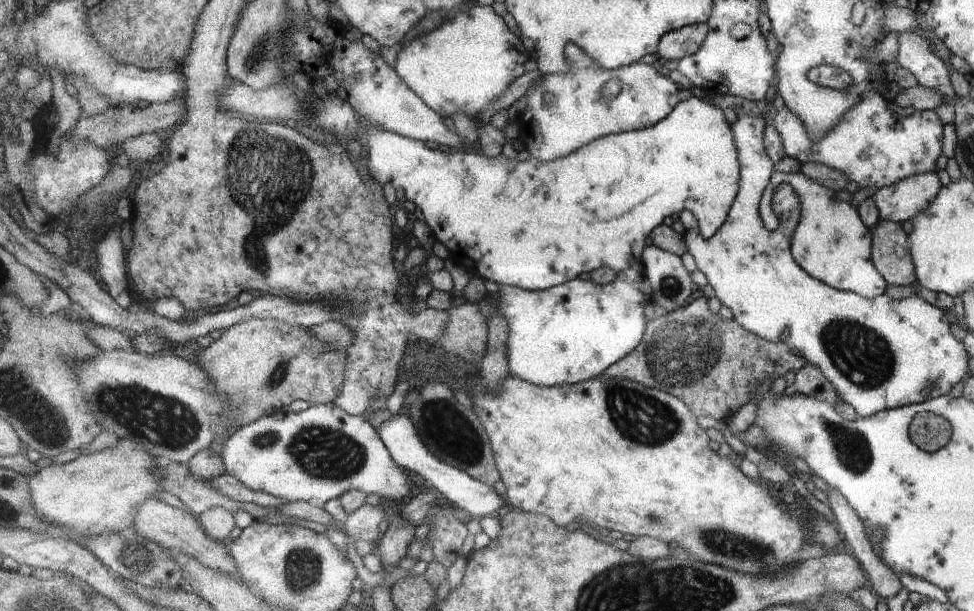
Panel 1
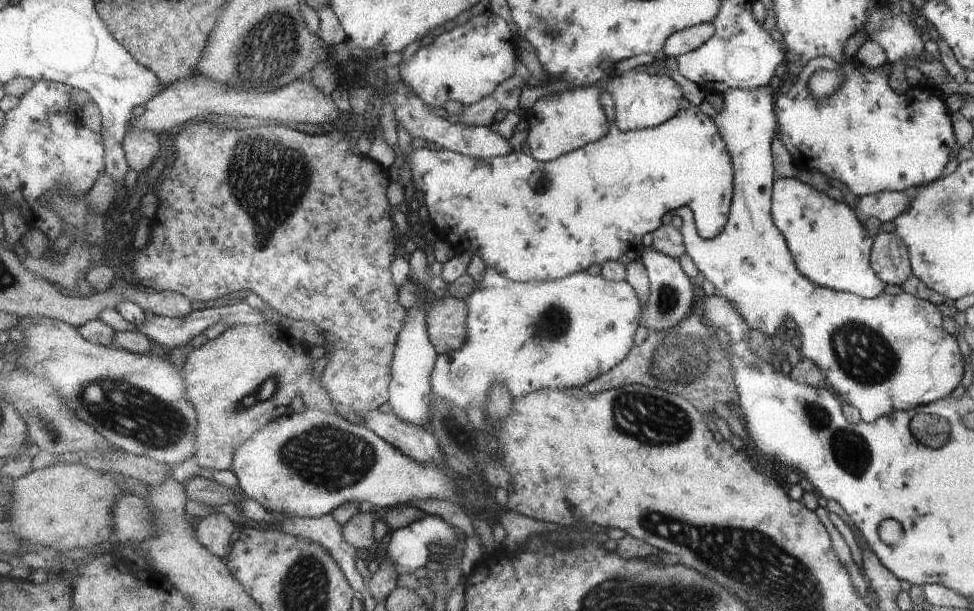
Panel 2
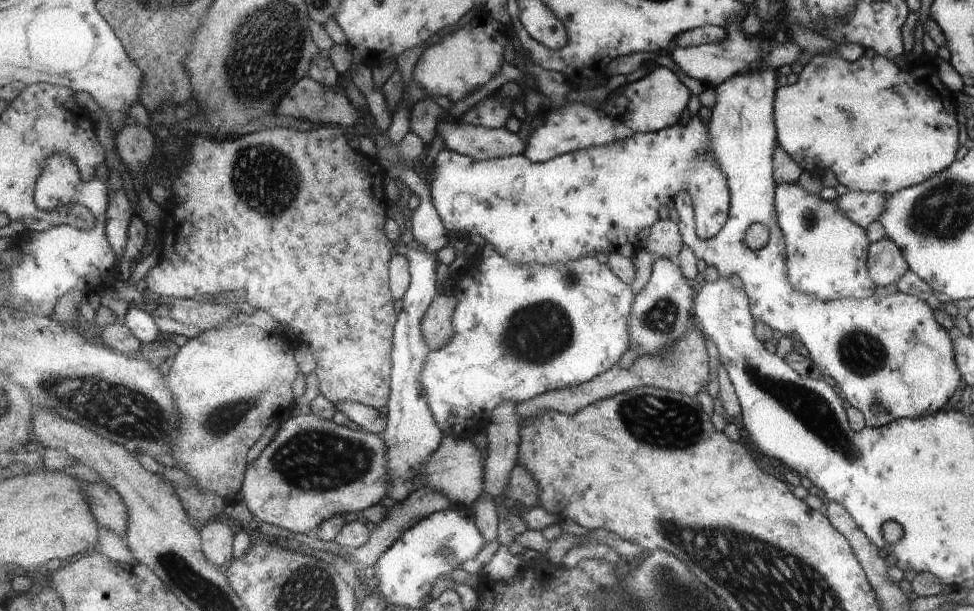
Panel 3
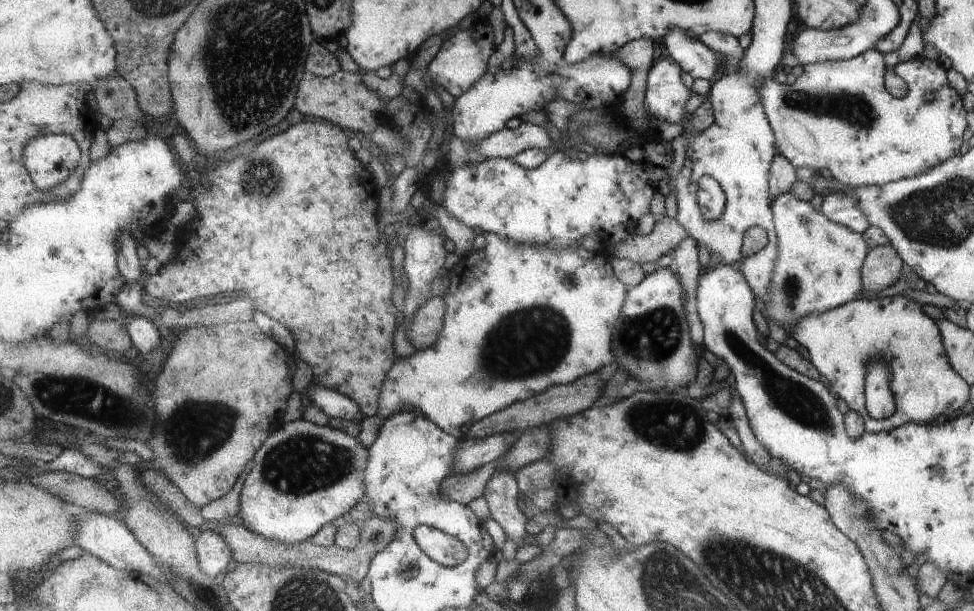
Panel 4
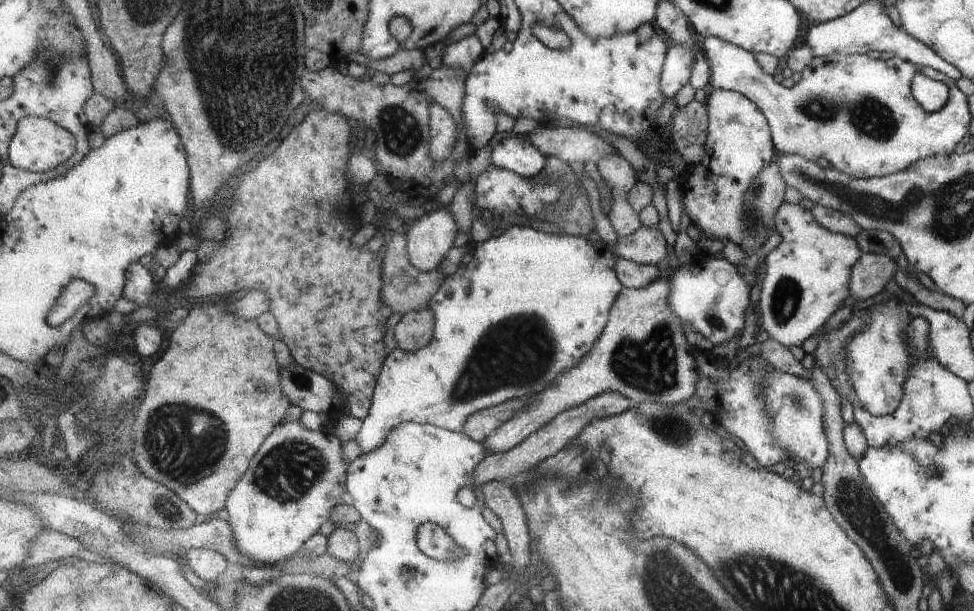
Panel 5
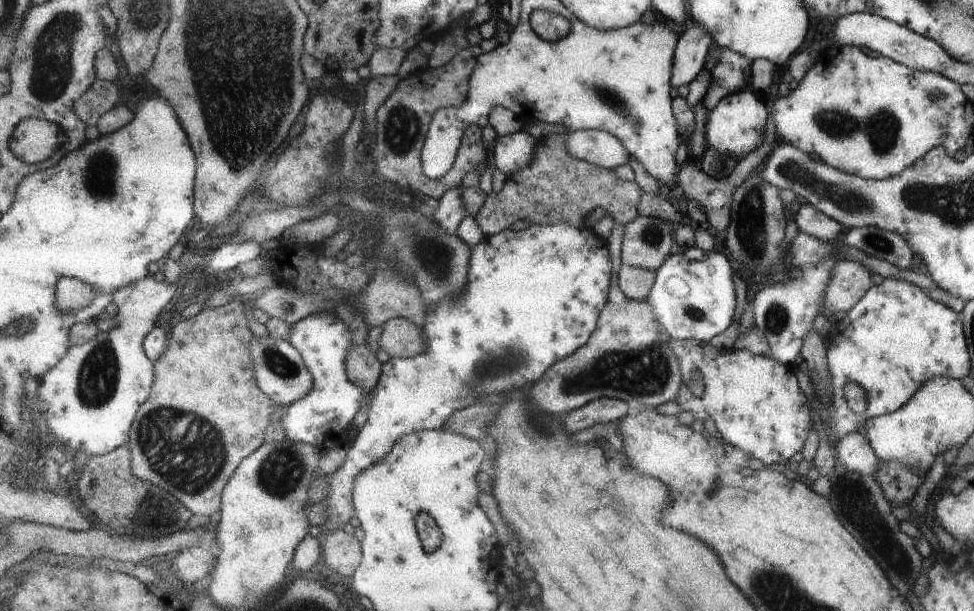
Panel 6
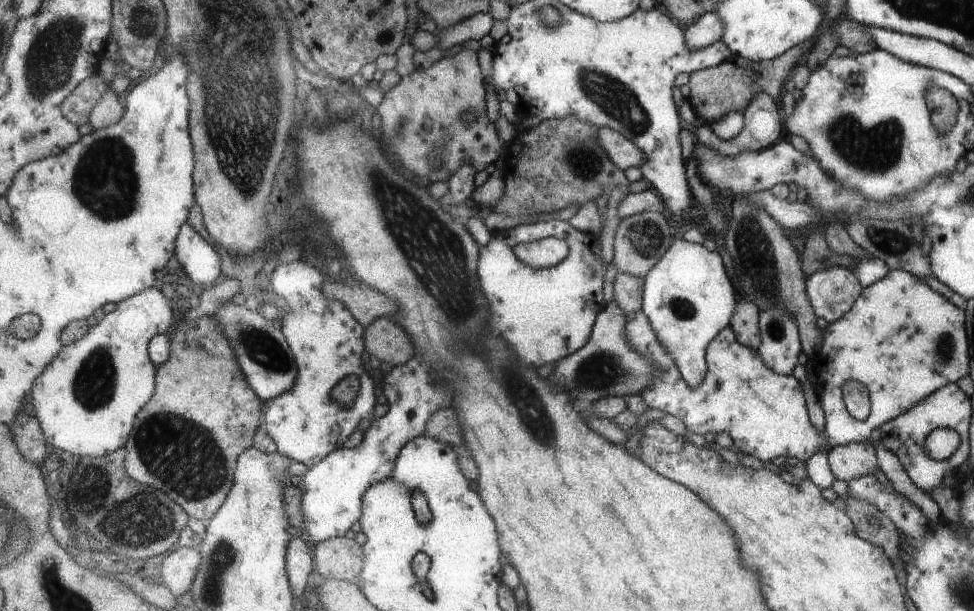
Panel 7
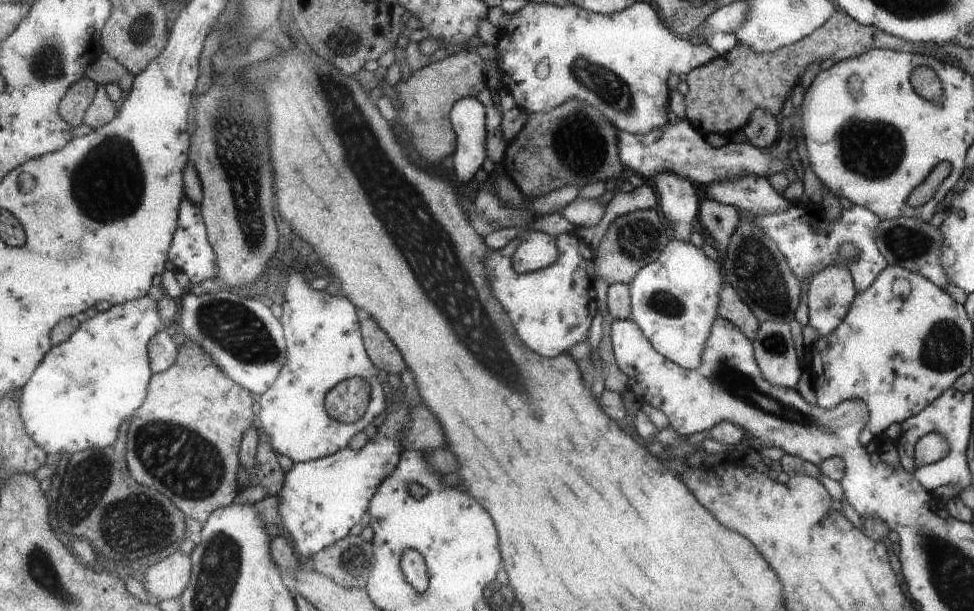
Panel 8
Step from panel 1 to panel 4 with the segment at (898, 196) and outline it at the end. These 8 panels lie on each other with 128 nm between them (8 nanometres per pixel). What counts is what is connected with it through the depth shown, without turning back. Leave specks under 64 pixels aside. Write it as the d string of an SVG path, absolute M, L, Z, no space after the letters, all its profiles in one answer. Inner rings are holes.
M849 192L828 193L822 197L819 210L825 218L831 220L833 224L849 228L859 235L863 234L869 224L857 206L855 194L849 194Z

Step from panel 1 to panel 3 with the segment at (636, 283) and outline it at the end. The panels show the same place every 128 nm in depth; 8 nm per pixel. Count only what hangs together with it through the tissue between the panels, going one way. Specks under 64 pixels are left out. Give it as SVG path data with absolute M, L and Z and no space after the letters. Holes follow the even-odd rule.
M486 243L483 252L474 258L470 269L462 273L455 281L450 294L457 296L457 312L453 314L453 324L455 324L455 338L443 348L443 350L431 351L425 360L423 372L419 376L419 382L425 390L425 398L429 402L429 408L433 416L440 424L444 436L456 436L461 439L471 439L482 429L486 429L490 423L491 414L497 406L503 402L522 403L532 398L541 396L546 392L554 390L568 389L585 384L604 372L609 372L615 368L621 360L621 356L629 350L629 320L633 314L633 304L636 295L633 294L629 283L623 282L612 270L608 263L601 264L597 258L581 258L577 262L557 262L551 266L541 266L541 264L529 264L529 266L515 266L507 262L493 244Z

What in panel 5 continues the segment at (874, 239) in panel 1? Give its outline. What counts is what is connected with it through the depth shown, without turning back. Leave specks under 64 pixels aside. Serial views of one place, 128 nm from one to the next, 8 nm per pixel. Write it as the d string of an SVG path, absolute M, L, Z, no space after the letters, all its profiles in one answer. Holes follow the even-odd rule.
M861 253L849 270L849 299L856 302L879 294L893 280L895 268L896 262L883 254Z

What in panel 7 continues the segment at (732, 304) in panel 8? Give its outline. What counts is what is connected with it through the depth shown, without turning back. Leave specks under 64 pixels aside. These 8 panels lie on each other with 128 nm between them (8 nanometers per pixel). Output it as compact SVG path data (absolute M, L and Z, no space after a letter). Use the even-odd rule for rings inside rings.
M747 299L737 302L737 308L733 310L732 320L729 326L733 329L736 339L747 348L757 350L759 348L758 308Z

